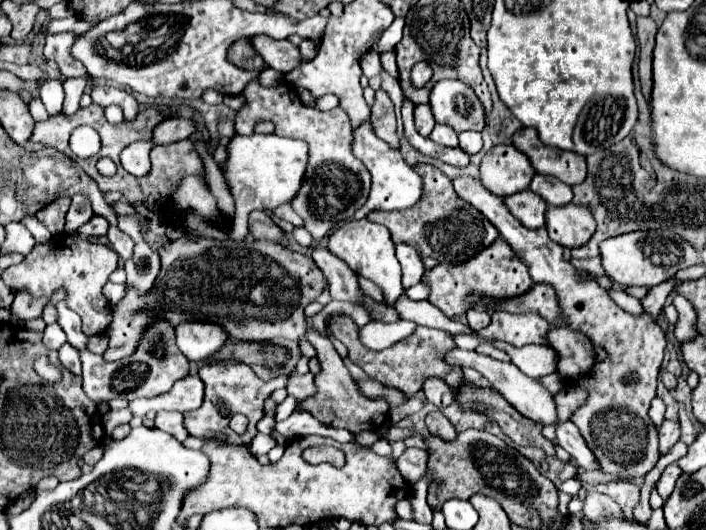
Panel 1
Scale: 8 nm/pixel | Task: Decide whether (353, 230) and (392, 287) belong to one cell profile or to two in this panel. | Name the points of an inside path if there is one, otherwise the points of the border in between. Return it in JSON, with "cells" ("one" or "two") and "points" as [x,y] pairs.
{"cells":"one","points":[[377,267],[390,285]]}

